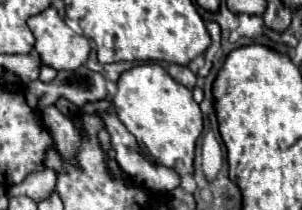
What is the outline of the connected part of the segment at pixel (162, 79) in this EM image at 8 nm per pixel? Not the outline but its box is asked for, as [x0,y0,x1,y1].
[112,63,202,175]

